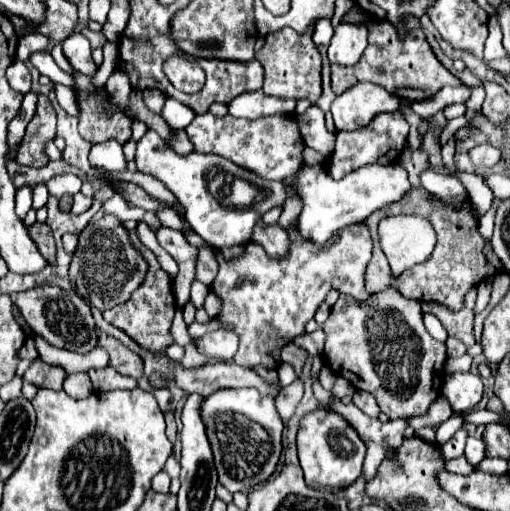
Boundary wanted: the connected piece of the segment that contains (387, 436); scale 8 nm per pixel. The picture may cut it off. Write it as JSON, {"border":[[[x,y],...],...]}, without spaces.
{"border":[[[334,399],[334,403],[330,407],[334,411],[338,411],[340,415],[344,415],[352,423],[352,427],[356,429],[360,439],[366,443],[366,457],[364,457],[364,465],[362,465],[362,477],[366,481],[374,479],[376,469],[386,459],[386,451],[382,451],[382,447],[398,447],[402,443],[402,433],[406,429],[406,419],[380,423],[378,419],[372,419],[372,417],[364,415],[354,403],[344,405],[340,399]]]}

